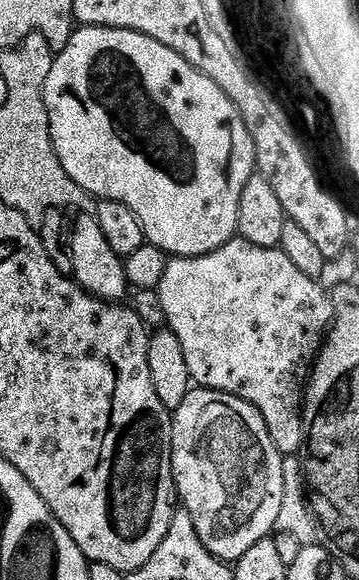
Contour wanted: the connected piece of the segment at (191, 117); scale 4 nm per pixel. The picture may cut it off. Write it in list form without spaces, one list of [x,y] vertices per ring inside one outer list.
[[[79,27],[71,35],[68,47],[53,57],[50,71],[44,76],[42,96],[46,99],[54,149],[72,182],[79,184],[91,197],[98,200],[119,200],[121,204],[128,206],[141,222],[149,243],[177,258],[203,256],[235,239],[240,214],[240,194],[244,194],[244,186],[248,186],[250,177],[256,172],[254,139],[240,110],[231,102],[228,94],[224,94],[224,90],[220,90],[220,86],[212,82],[212,78],[208,78],[203,72],[197,72],[180,54],[176,54],[176,50],[132,30]]]

